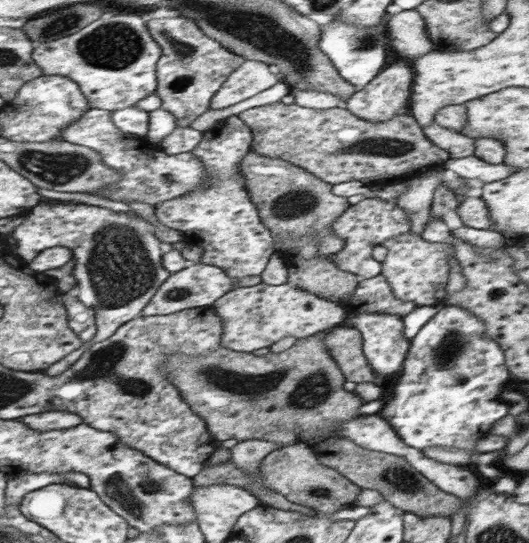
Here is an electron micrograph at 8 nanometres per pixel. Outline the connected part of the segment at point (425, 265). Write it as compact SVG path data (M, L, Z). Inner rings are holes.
M409 231L388 241L381 242L388 248L386 258L381 262L382 275L392 286L397 298L412 301L416 307L429 307L442 304L443 298L447 296L446 286L451 274L451 258L447 253L454 254L453 248L447 248L446 243L431 243L421 238L419 234Z

